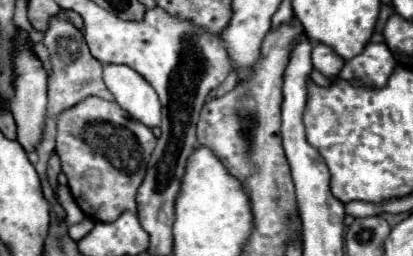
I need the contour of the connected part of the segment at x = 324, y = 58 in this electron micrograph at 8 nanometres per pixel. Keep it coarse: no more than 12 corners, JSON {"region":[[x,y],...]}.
{"region":[[314,44],[312,64],[332,78],[340,74],[344,60],[328,46]]}

